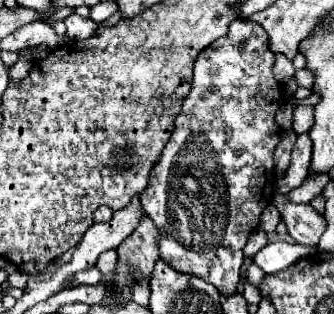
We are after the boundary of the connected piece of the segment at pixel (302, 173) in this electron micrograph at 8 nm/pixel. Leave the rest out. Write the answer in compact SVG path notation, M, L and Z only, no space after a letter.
M307 132L297 136L294 149L292 151L292 162L282 180L278 180L278 192L288 194L292 188L300 186L309 172L312 158L312 141Z

